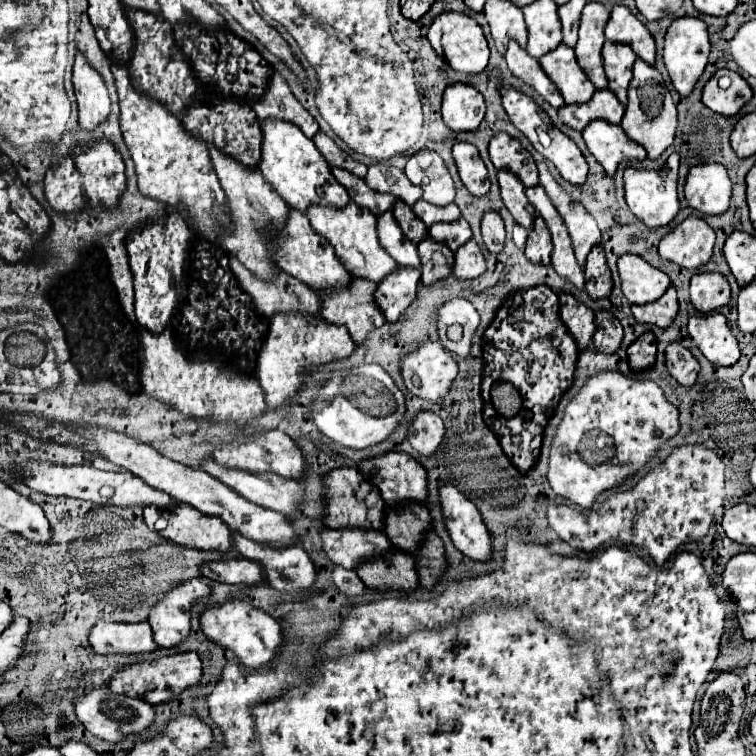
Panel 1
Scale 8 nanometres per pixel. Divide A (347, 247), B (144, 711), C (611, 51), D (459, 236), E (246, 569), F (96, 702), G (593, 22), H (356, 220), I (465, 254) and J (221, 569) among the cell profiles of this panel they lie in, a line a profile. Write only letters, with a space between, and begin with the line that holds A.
A H
B F
C
D
E J
G
I

